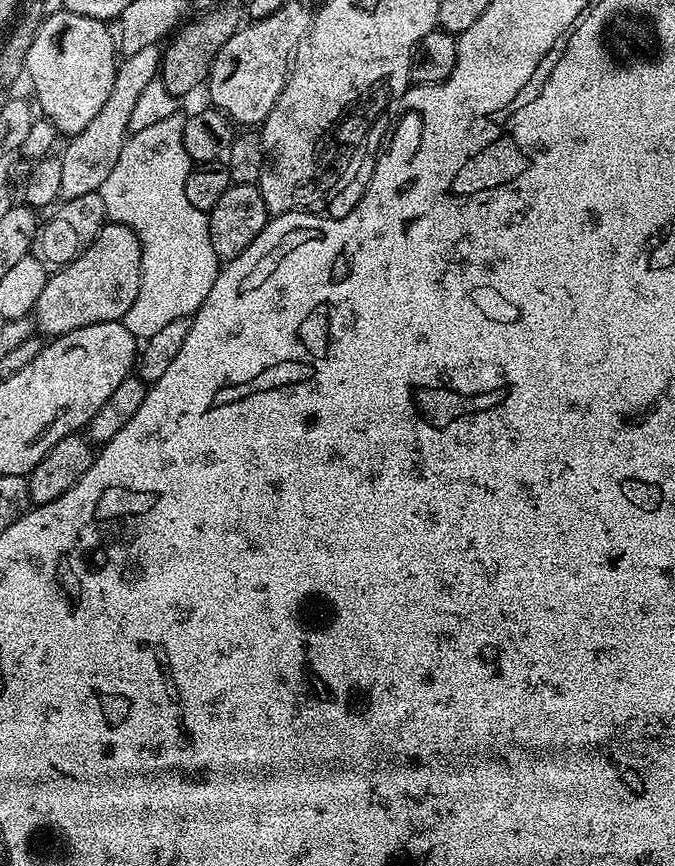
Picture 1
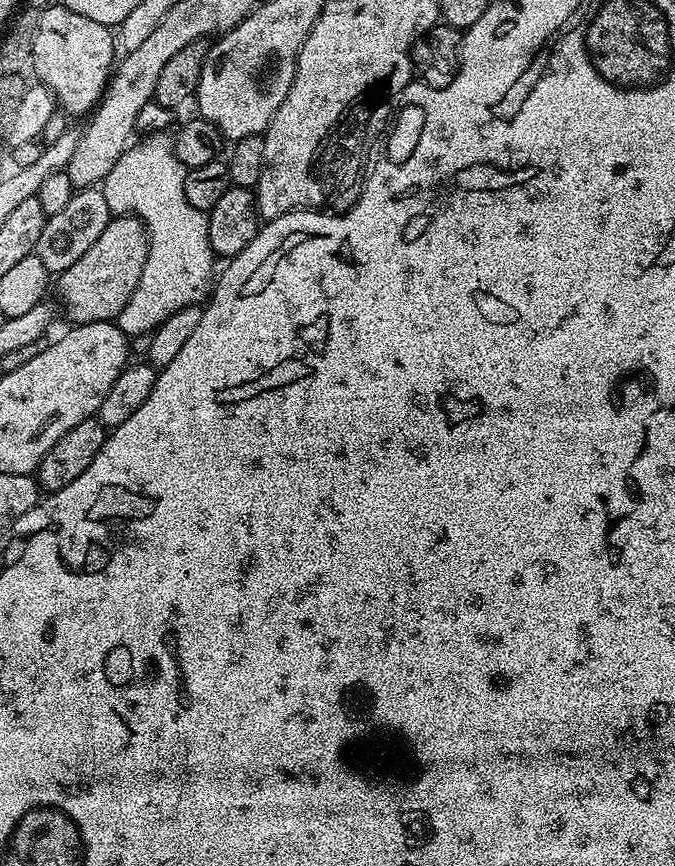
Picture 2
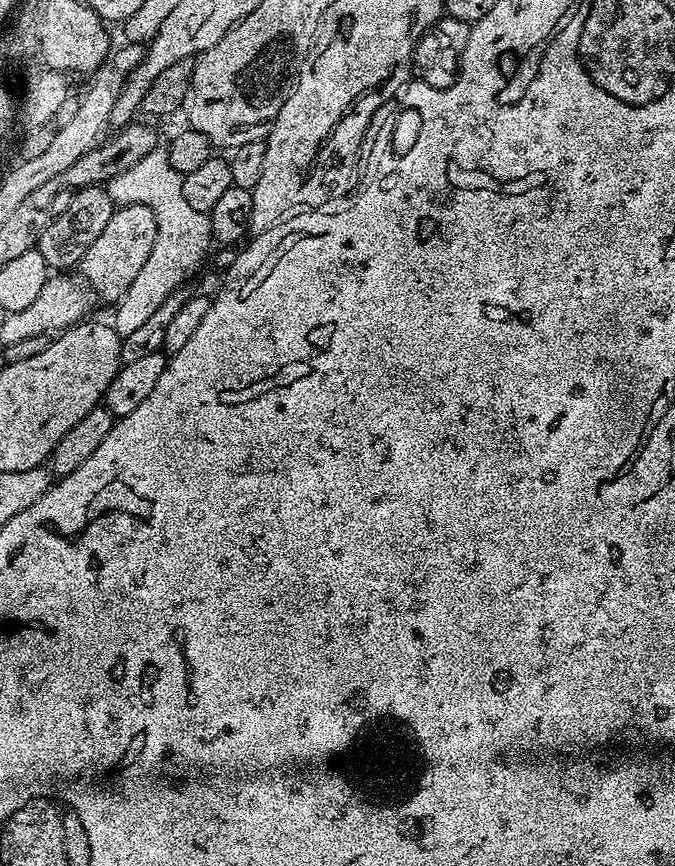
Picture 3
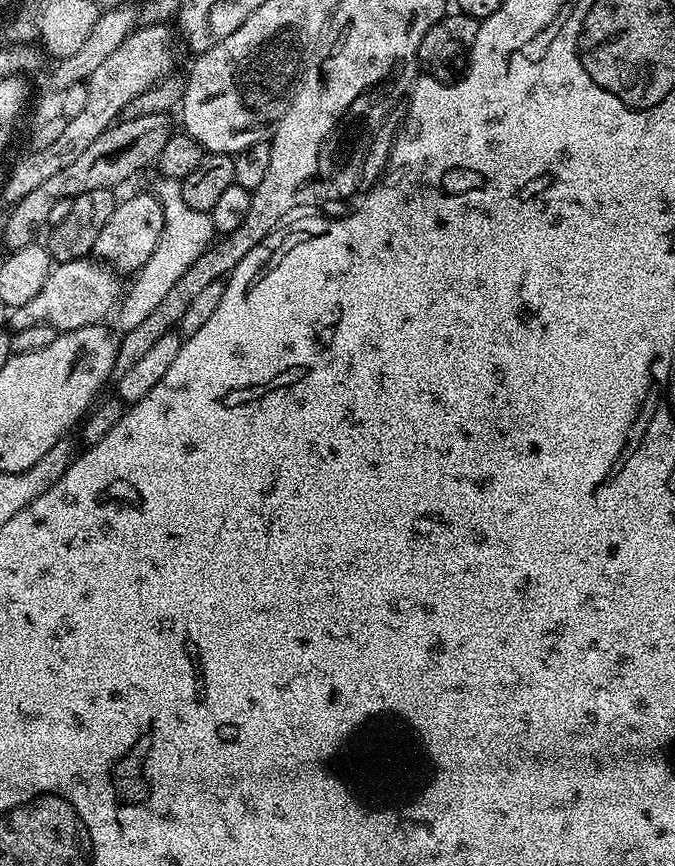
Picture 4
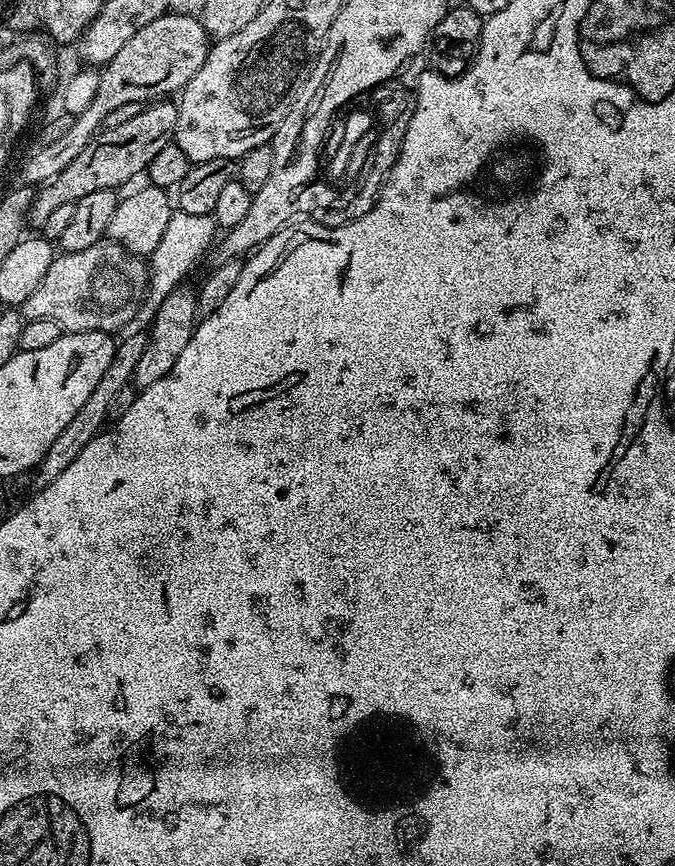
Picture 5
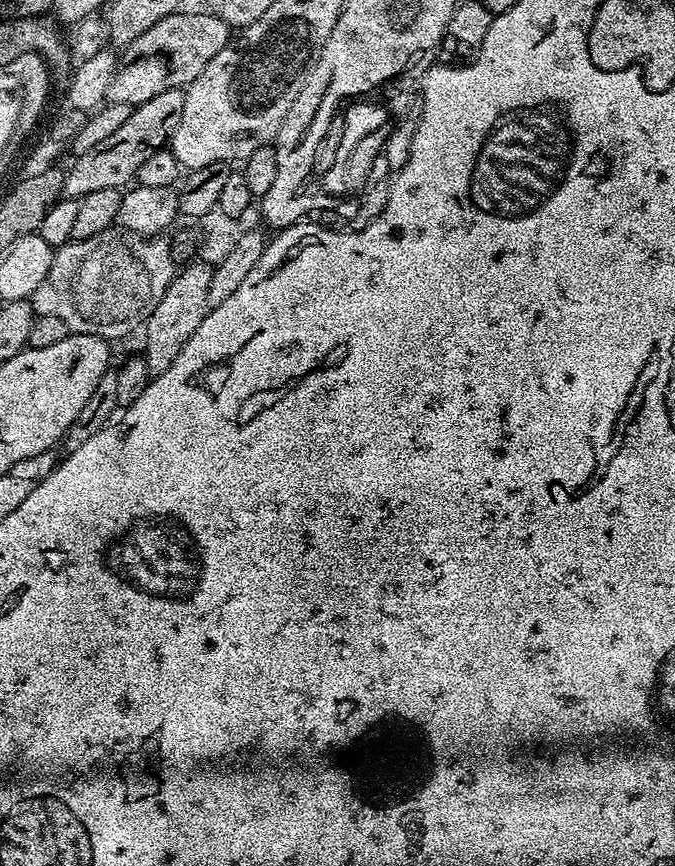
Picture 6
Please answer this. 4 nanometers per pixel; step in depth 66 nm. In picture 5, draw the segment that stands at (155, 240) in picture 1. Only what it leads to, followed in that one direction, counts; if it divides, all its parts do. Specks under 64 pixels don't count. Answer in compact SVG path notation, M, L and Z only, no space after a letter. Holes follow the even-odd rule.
M179 210L173 211L170 226L166 226L166 234L162 234L162 242L158 242L158 246L150 257L148 293L144 295L144 302L132 320L131 327L133 329L143 329L155 317L156 311L162 306L162 302L166 302L170 293L187 281L184 279L187 278L188 271L203 258L204 251L206 251L206 256L209 249L213 247L217 236L218 225L212 216L186 214Z

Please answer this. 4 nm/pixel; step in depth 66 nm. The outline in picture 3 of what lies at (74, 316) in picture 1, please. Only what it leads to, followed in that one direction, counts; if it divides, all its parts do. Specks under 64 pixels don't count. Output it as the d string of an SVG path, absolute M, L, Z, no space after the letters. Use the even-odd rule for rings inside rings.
M125 204L117 207L109 224L103 228L101 236L81 258L78 272L84 275L83 279L92 287L93 293L99 299L101 296L104 300L119 302L126 290L130 290L130 282L134 282L142 266L146 266L146 258L150 258L150 250L154 250L157 234L158 222L150 206Z

